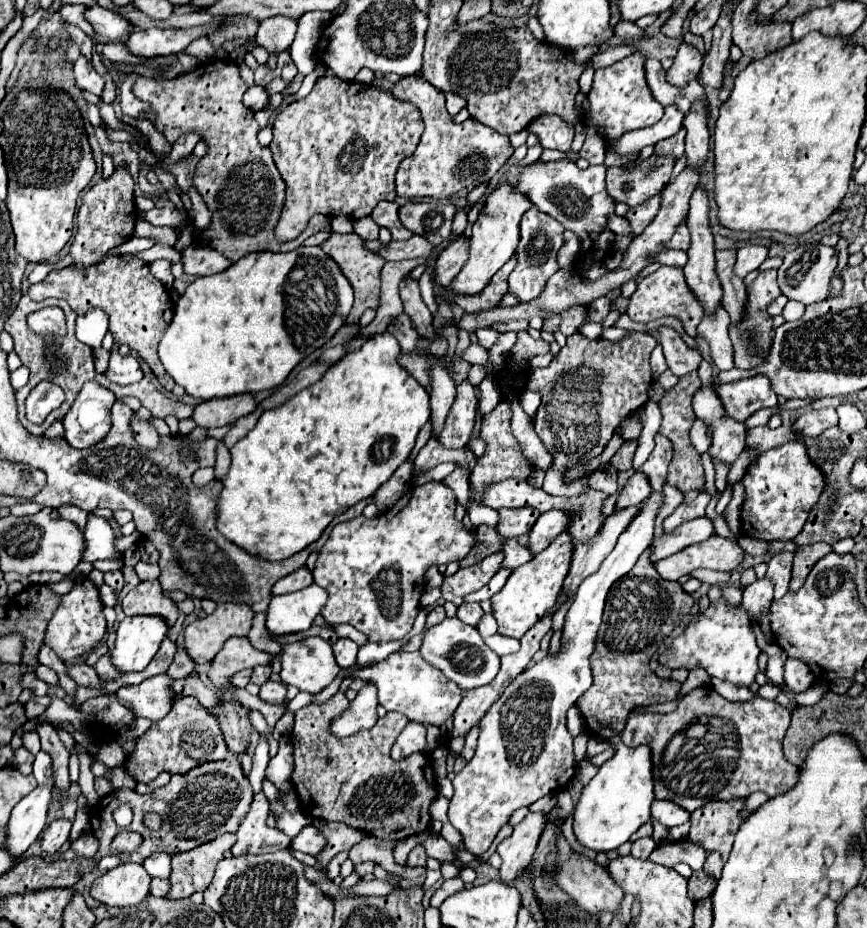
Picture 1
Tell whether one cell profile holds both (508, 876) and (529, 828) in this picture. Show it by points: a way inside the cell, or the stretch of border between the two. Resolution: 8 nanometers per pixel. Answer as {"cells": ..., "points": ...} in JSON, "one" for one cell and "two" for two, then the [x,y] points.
{"cells":"one","points":[[517,837]]}

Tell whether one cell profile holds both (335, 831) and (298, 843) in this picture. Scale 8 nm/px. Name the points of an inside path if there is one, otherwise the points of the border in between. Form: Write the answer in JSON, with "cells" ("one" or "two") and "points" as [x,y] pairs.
{"cells":"two","points":[[313,824],[316,825],[316,827],[325,835],[325,838],[327,839],[326,846],[315,857]]}

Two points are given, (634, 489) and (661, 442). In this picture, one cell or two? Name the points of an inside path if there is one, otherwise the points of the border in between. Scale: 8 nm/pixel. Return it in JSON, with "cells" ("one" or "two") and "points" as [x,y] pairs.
{"cells":"two","points":[[639,471],[642,472],[642,475],[646,475],[646,479],[649,479],[649,482],[652,486],[652,491]]}

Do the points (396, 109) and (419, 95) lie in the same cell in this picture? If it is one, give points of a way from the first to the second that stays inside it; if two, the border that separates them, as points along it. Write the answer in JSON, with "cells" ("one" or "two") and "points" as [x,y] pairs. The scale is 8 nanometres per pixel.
{"cells":"two","points":[[372,84],[392,92],[392,95],[398,99],[415,104],[418,111],[421,111],[424,130],[419,142]]}

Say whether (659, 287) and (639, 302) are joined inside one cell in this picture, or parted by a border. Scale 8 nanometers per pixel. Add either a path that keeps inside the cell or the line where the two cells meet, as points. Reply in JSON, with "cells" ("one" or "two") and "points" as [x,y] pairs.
{"cells":"one","points":[[649,295]]}

